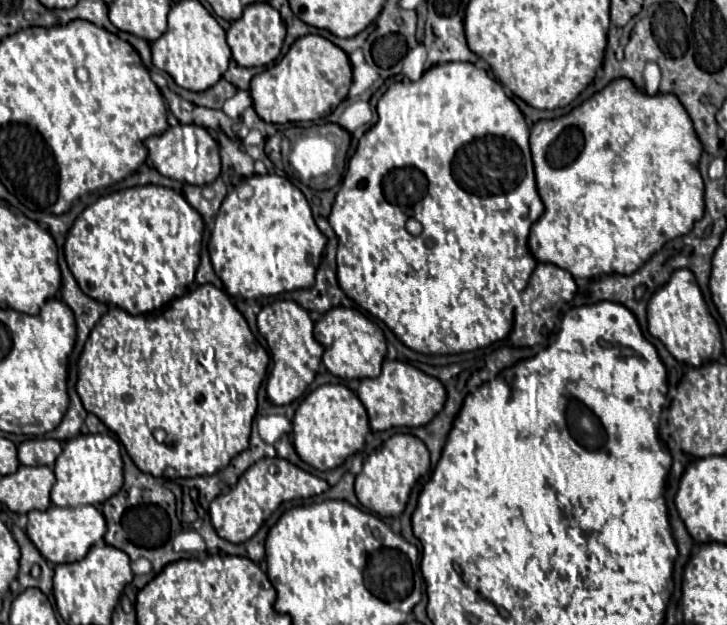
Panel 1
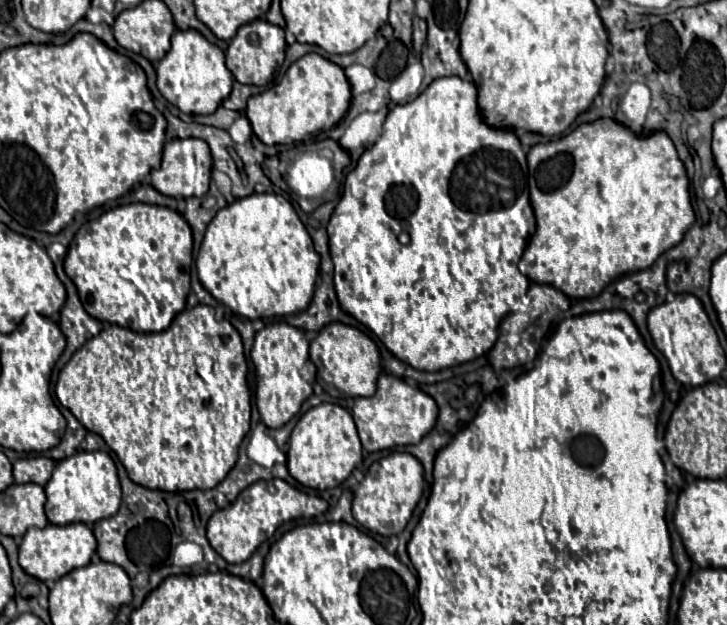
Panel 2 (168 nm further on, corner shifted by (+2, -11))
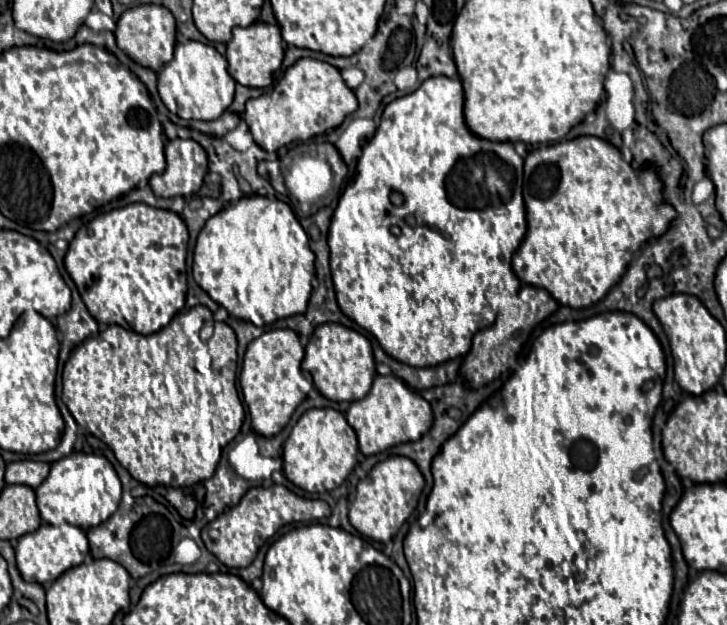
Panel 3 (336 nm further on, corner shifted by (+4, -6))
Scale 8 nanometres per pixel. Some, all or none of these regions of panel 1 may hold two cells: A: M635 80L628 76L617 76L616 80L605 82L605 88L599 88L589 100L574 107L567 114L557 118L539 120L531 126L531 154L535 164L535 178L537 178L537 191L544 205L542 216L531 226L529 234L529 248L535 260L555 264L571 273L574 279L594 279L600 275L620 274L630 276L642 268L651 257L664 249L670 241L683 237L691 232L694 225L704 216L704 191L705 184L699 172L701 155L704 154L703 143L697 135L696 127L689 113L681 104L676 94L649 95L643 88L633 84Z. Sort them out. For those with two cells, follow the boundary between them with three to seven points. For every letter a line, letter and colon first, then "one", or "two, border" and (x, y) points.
A: one

